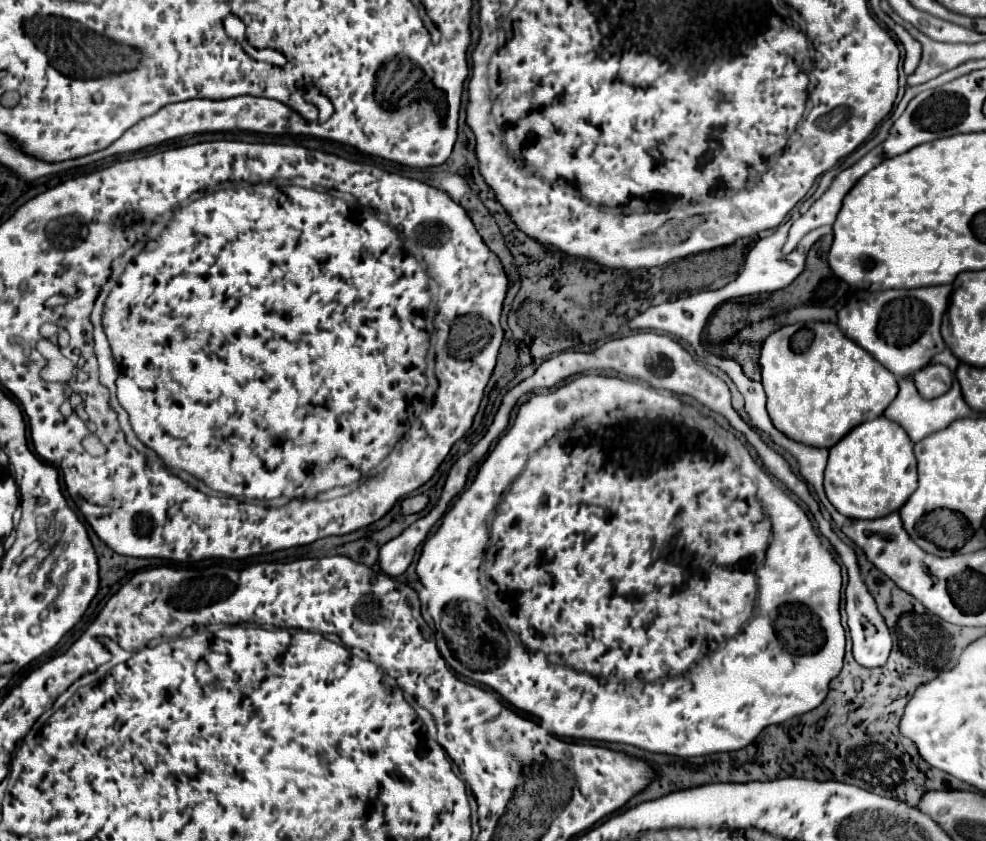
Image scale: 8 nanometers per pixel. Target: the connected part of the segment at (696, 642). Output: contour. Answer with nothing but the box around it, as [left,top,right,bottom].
[415,374,846,758]

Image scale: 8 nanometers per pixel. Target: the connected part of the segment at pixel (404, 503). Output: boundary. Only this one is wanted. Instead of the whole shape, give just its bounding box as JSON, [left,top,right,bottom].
[401,494,427,514]

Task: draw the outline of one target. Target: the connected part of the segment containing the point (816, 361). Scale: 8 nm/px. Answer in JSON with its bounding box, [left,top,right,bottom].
[761,322,897,448]

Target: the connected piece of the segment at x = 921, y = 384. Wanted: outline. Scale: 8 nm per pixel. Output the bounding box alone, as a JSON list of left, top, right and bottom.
[913,364,953,400]

